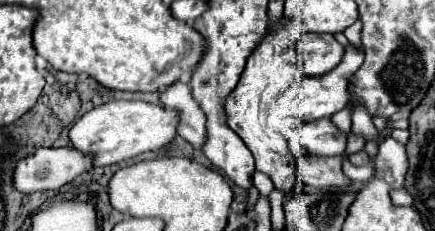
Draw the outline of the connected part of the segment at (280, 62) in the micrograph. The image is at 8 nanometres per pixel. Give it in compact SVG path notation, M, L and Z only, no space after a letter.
M282 16L282 18L278 18L278 20L274 20L274 22L270 22L270 26L268 26L268 32L266 32L266 36L262 36L262 40L260 40L260 42L258 42L258 44L256 44L256 50L254 50L254 54L250 54L250 58L248 58L248 62L246 62L246 68L244 68L244 72L242 72L242 76L240 76L240 80L238 80L238 84L236 84L236 88L234 88L234 92L230 92L230 96L228 96L228 98L226 98L226 102L224 102L224 110L226 110L226 118L228 118L228 120L226 120L226 122L228 122L228 126L230 126L230 128L232 128L232 130L234 130L234 132L236 132L236 134L238 134L238 136L240 136L240 138L242 138L242 140L244 140L244 144L246 144L246 146L248 146L248 150L250 150L250 152L252 152L252 156L254 156L254 160L256 160L256 170L258 170L258 172L262 172L262 174L266 174L266 176L270 176L270 180L272 180L272 182L274 182L274 188L276 188L276 190L280 190L280 192L284 192L284 202L286 202L286 200L290 200L290 196L292 196L292 194L294 194L294 188L296 188L296 184L298 184L298 170L296 170L296 158L298 158L299 156L311 155L311 154L308 154L308 150L306 150L306 148L304 148L304 144L302 144L302 138L300 138L300 130L302 130L302 126L304 126L304 124L306 124L306 122L312 122L312 120L303 120L302 121L302 118L294 118L294 116L289 116L289 117L281 118L281 119L279 118L279 121L275 121L275 123L274 123L276 130L278 130L278 132L280 133L280 134L278 134L278 132L276 132L276 130L272 130L272 128L270 128L270 126L268 126L268 118L266 118L266 108L264 108L264 100L266 100L266 98L270 98L270 96L272 96L272 94L276 94L276 92L282 92L282 90L288 90L288 88L290 88L290 86L292 86L292 82L298 82L298 80L300 80L300 78L302 78L302 76L320 76L320 75L322 75L322 74L304 74L302 71L302 68L298 65L298 63L300 64L300 58L299 58L299 56L297 56L298 52L294 52L294 44L296 44L296 42L298 42L298 40L300 40L300 38L302 38L302 36L304 36L304 34L302 34L302 35L298 34L297 31L294 30L294 28L291 29L291 27L288 24L288 20L286 20L286 16Z

